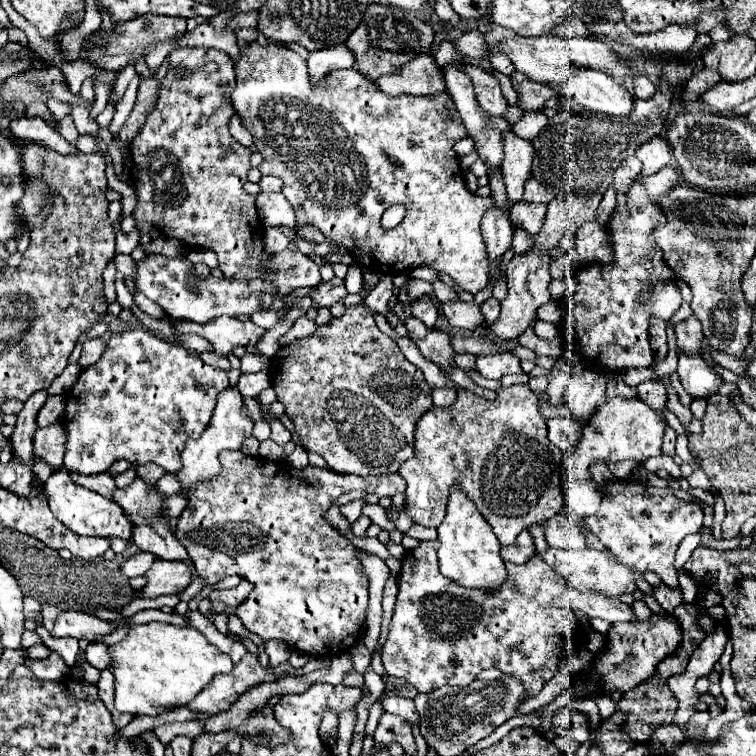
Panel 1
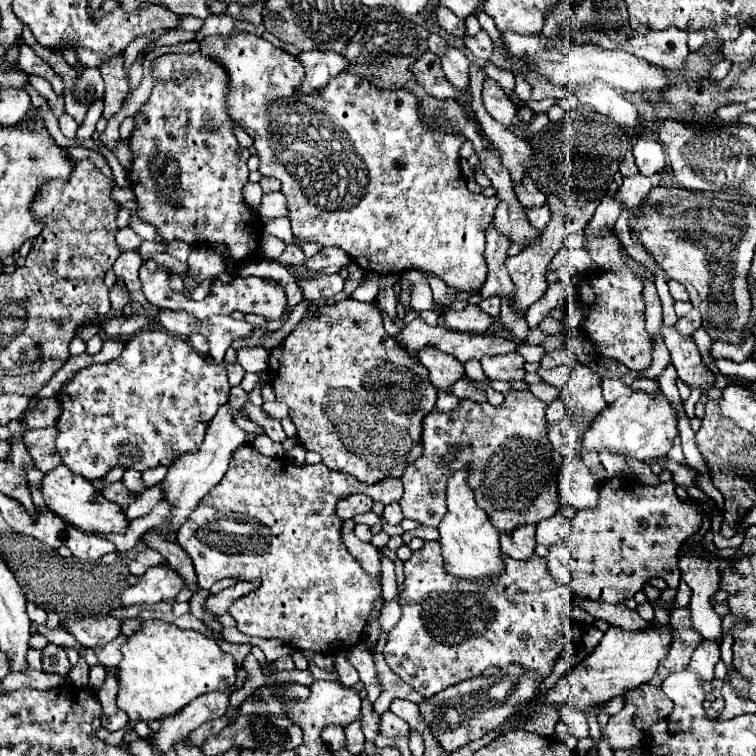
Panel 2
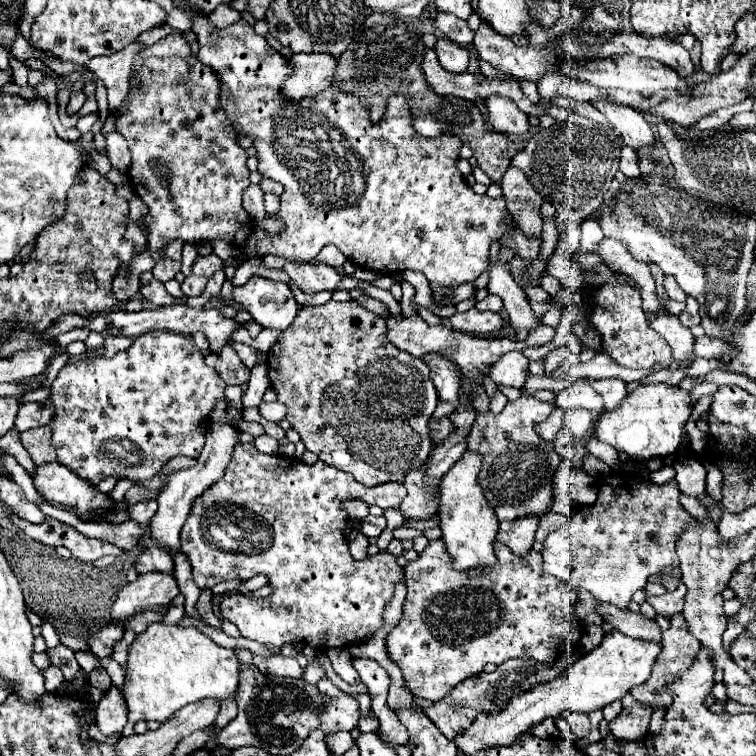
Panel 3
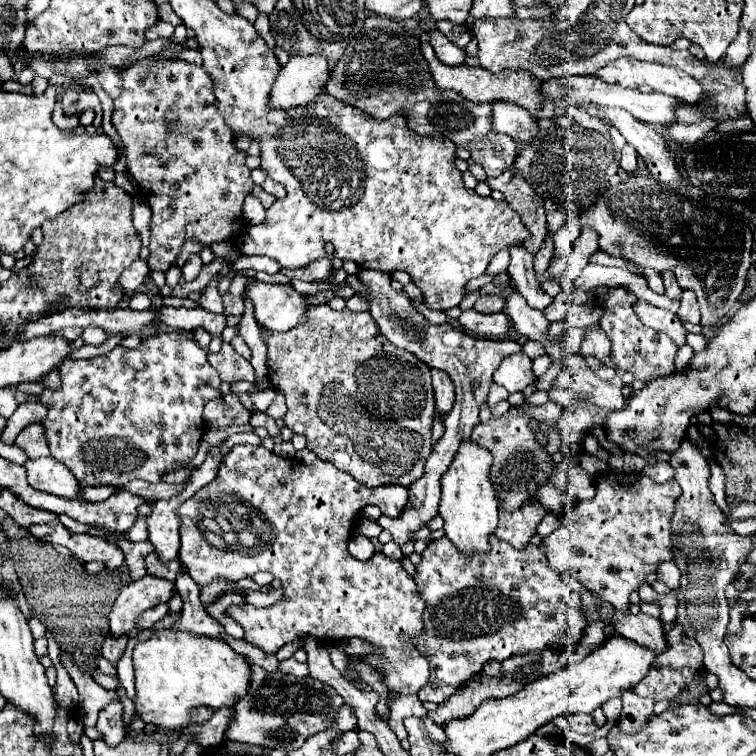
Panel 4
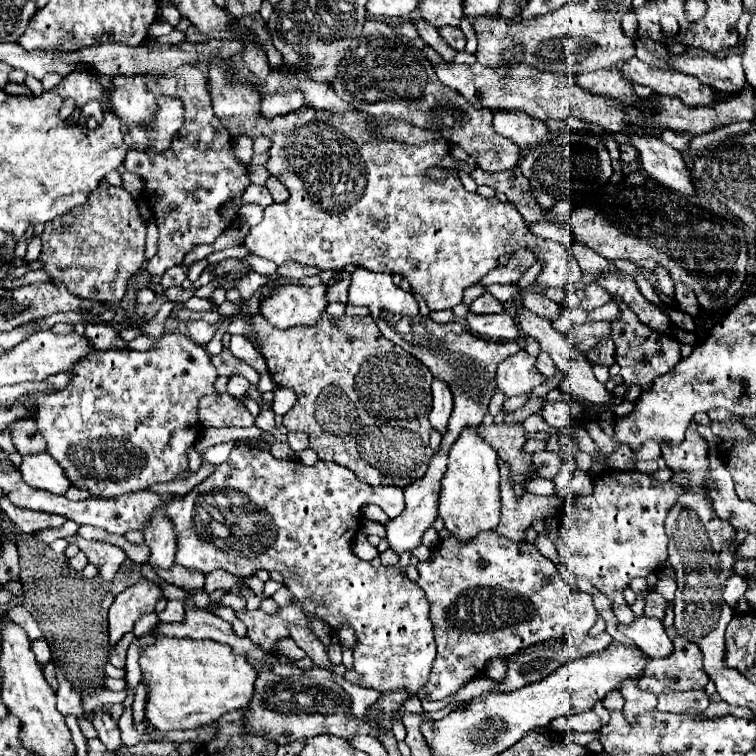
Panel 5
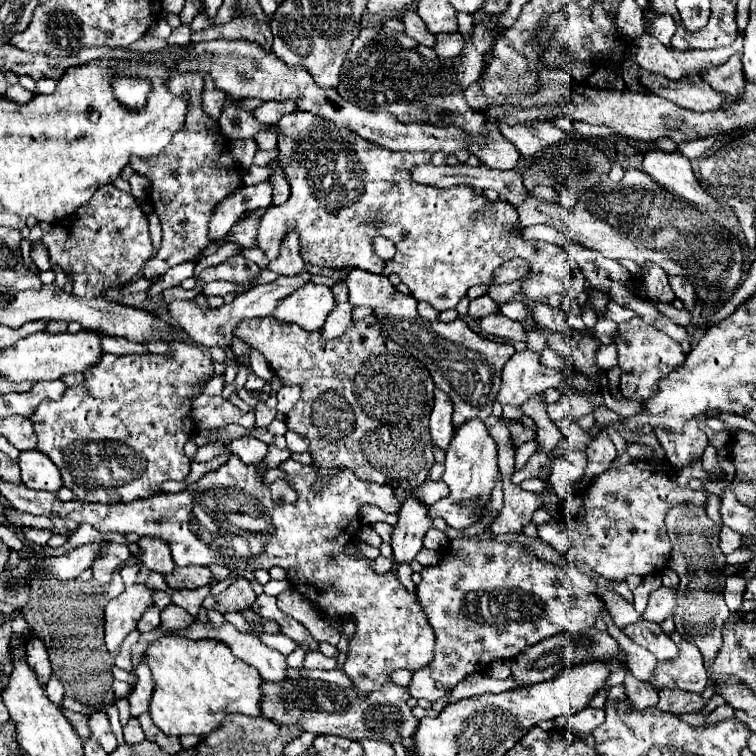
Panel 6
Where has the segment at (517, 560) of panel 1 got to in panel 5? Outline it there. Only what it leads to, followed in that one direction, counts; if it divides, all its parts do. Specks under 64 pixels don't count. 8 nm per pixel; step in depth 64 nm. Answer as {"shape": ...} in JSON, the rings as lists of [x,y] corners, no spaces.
{"shape":[[[500,462],[500,496],[502,496],[502,516],[500,524],[496,526],[496,532],[500,536],[506,536],[514,542],[524,540],[524,532],[528,526],[532,526],[534,518],[554,517],[560,518],[562,500],[558,496],[536,496],[530,492],[524,492],[522,496],[516,496],[510,484],[510,466],[506,462]]]}

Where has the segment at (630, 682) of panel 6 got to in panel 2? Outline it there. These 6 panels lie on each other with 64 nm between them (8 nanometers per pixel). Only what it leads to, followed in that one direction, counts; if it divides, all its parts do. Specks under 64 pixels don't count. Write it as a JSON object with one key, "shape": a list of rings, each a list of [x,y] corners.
{"shape":[[[624,702],[624,708],[610,716],[608,724],[602,728],[602,734],[608,738],[610,746],[616,748],[636,748],[644,744],[644,734],[636,728],[634,724],[634,716],[636,716],[636,706],[632,702]]]}

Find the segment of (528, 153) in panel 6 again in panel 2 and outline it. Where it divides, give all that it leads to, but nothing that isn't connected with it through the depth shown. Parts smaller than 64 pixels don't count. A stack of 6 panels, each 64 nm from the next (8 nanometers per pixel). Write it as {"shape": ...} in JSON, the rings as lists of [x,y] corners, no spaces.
{"shape":[[[486,78],[484,82],[484,106],[488,110],[488,114],[500,122],[506,128],[518,128],[520,120],[518,120],[518,106],[512,104],[512,100],[504,94],[504,90],[492,82],[490,78]]]}

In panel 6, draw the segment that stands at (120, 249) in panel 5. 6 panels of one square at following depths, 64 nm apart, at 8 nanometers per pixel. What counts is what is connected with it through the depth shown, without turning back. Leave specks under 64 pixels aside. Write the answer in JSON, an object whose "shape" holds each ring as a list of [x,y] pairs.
{"shape":[[[114,184],[98,188],[88,204],[56,222],[54,230],[42,236],[42,242],[48,246],[50,264],[58,264],[64,272],[74,274],[74,294],[80,298],[98,298],[106,286],[124,286],[154,252],[146,212],[142,212],[134,196],[118,190]]]}

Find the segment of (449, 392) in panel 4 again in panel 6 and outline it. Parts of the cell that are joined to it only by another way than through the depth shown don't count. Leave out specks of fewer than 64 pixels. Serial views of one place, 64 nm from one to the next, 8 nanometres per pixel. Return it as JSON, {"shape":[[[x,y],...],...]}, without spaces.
{"shape":[[[436,388],[436,398],[434,398],[434,408],[430,414],[430,434],[432,442],[446,452],[450,440],[452,440],[454,424],[452,424],[452,402],[450,398]]]}

